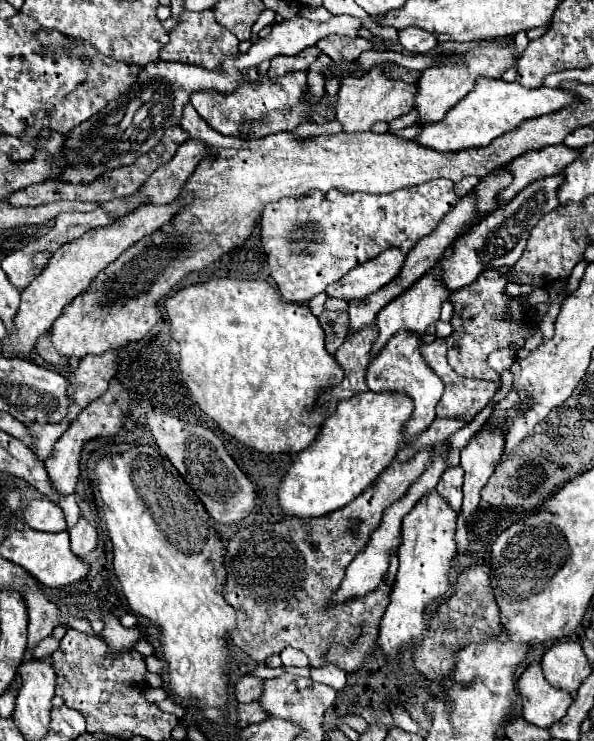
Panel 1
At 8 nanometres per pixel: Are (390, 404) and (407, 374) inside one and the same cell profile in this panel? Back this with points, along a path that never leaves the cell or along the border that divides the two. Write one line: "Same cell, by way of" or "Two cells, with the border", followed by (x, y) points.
Two cells, with the border (368, 390), (375, 393), (405, 394), (408, 398), (411, 398), (413, 412), (411, 418), (405, 423), (400, 450)

